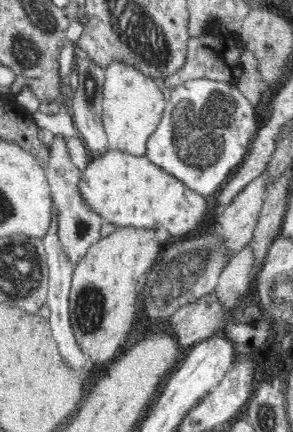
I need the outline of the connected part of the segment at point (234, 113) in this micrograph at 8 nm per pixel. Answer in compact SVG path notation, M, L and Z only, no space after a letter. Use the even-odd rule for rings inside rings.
M192 79L191 83L168 90L166 94L167 102L157 130L147 138L145 157L166 173L181 180L189 189L203 196L215 195L249 152L249 146L259 128L259 122L255 117L255 107L249 103L243 93L239 92L235 82L231 81Z

